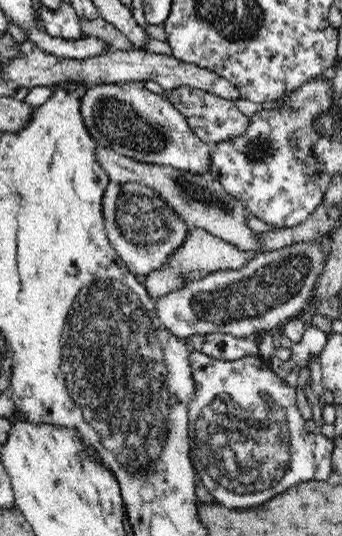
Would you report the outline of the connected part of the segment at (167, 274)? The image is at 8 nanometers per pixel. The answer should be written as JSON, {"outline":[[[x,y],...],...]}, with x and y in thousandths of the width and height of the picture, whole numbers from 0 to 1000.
{"outline":[[[556,424],[550,440],[544,440],[544,451],[526,463],[515,463],[515,470],[503,474],[503,481],[491,485],[491,493],[480,493],[474,500],[439,507],[412,524],[418,534],[427,535],[433,550],[456,562],[497,545],[538,537],[561,515],[576,517],[614,513],[614,509],[632,506],[705,502],[749,474],[754,470],[743,470],[740,466],[719,466],[713,470],[599,429]]]}

